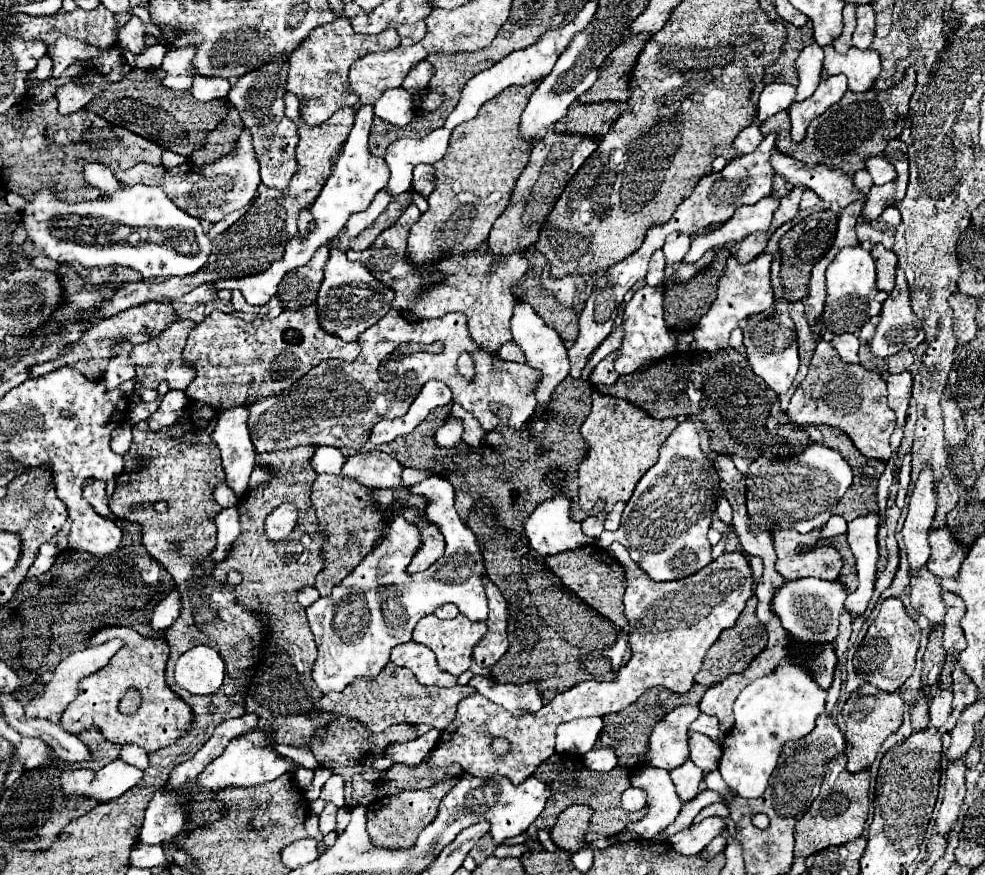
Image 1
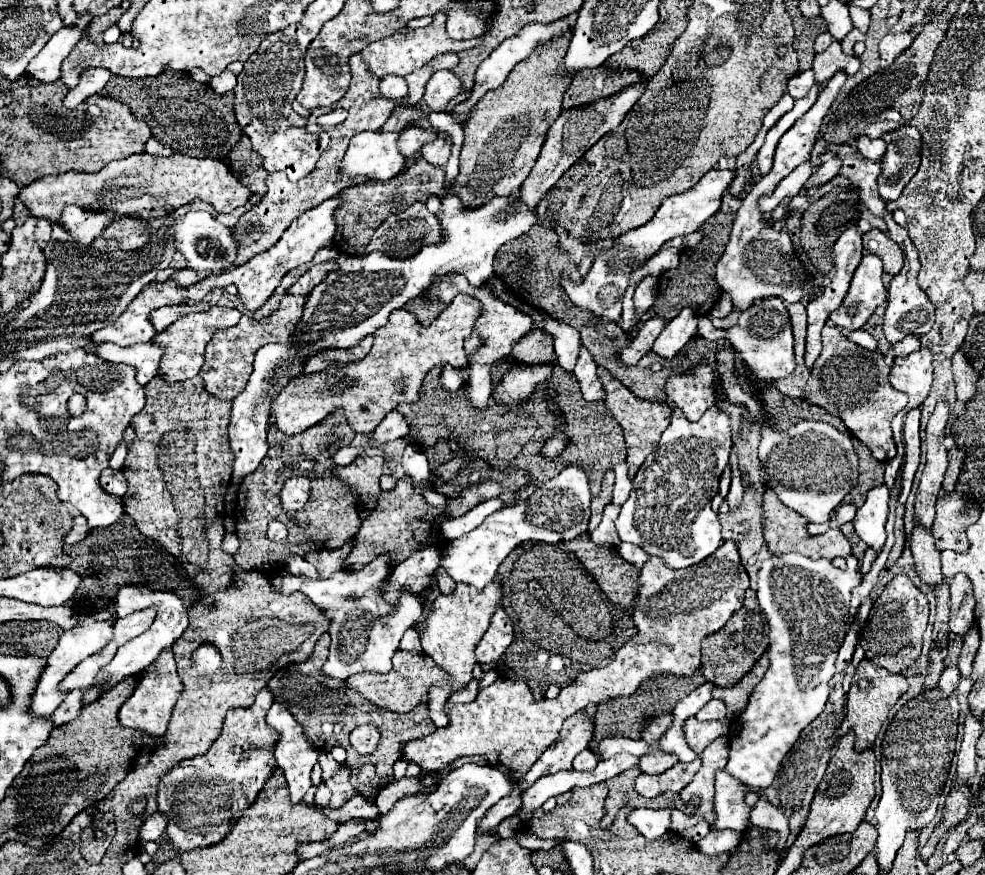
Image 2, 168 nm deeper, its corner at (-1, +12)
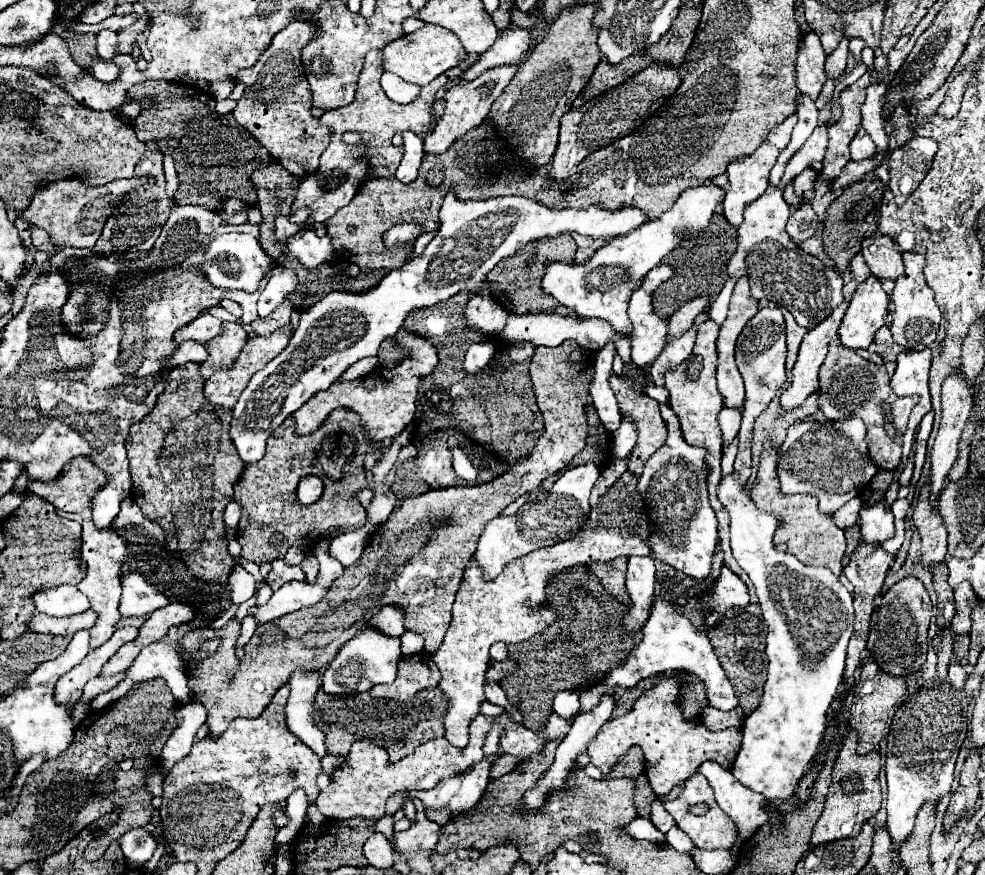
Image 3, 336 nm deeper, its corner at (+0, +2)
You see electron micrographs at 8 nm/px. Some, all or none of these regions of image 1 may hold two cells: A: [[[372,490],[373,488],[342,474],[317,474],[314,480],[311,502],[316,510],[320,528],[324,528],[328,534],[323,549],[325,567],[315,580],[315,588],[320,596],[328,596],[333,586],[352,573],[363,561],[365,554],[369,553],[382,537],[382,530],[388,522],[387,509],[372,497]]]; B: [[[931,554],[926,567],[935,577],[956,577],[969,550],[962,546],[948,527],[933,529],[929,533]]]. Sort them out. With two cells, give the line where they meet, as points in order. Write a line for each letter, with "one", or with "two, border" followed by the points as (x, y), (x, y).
A: one
B: one

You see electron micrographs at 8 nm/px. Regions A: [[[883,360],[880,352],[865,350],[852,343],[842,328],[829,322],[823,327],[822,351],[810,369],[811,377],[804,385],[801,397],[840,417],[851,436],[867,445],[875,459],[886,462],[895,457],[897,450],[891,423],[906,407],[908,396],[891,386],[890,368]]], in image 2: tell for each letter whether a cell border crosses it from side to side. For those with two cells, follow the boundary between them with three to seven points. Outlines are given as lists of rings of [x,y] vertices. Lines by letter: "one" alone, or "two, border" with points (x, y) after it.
A: one

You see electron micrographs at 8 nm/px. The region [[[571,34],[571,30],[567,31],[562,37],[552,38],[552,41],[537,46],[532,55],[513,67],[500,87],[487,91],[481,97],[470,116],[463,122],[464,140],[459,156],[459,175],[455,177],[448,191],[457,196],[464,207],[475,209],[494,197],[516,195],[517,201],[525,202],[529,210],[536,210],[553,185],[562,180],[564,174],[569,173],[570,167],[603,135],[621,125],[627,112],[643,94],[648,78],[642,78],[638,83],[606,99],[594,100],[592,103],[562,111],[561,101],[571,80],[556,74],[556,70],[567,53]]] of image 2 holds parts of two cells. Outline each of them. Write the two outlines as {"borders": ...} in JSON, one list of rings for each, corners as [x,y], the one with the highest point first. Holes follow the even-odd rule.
{"borders":[[[[571,30],[562,37],[537,46],[532,55],[509,72],[500,87],[487,91],[463,122],[464,140],[459,156],[459,175],[448,191],[468,209],[475,209],[494,197],[517,195],[527,179],[550,125],[562,113],[562,99],[571,80],[556,74],[569,48]]],[[[642,78],[638,83],[622,89],[620,93],[606,97],[606,99],[594,100],[592,103],[580,107],[572,107],[562,111],[547,132],[541,151],[535,160],[535,164],[529,172],[527,179],[518,190],[517,201],[525,202],[529,210],[536,210],[540,201],[549,193],[549,190],[563,179],[564,174],[569,173],[570,167],[583,157],[594,143],[603,135],[613,131],[621,125],[627,112],[632,109],[645,90],[648,78]]]]}

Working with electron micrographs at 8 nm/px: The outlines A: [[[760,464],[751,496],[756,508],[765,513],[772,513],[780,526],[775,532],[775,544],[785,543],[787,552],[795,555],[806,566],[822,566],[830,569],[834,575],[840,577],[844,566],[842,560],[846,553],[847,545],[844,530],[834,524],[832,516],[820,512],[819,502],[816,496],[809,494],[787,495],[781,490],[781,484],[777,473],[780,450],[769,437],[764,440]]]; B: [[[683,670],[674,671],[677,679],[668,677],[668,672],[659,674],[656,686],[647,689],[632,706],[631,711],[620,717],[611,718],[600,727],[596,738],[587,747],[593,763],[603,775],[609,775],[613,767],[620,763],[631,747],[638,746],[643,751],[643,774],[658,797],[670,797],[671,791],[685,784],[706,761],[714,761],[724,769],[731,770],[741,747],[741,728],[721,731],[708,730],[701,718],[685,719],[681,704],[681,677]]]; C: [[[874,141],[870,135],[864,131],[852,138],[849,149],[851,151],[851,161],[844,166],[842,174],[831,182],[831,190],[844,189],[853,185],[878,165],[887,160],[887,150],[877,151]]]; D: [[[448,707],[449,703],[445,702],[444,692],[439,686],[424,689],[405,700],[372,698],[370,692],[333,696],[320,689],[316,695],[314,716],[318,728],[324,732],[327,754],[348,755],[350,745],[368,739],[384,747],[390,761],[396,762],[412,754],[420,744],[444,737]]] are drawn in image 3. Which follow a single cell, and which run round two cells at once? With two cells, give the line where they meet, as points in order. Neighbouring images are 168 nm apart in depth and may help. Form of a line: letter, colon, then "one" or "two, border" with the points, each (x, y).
A: one
B: one
C: two, border (877, 152), (870, 158), (851, 160)
D: one

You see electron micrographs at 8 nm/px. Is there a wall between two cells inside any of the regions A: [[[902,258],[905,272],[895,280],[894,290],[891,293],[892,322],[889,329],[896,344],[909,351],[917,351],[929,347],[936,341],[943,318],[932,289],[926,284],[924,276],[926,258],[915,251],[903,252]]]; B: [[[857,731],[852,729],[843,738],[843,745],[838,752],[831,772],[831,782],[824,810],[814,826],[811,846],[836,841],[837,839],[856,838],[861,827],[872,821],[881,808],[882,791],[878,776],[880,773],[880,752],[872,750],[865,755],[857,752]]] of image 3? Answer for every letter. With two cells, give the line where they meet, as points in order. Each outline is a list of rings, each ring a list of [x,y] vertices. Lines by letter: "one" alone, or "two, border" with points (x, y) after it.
A: one
B: one

